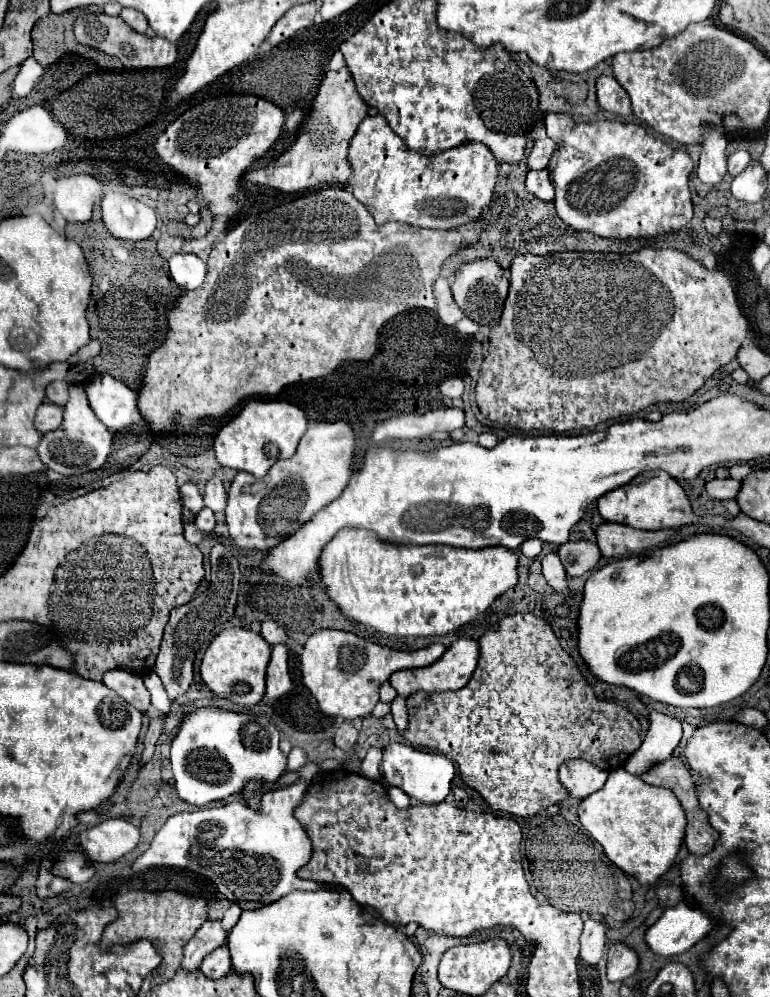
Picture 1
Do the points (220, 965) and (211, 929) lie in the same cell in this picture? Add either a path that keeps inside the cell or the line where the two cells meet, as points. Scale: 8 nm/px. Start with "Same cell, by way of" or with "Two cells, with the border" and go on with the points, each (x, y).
Two cells, with the border (199, 970), (202, 960), (204, 960), (204, 958), (208, 956), (210, 952), (216, 951), (216, 948), (220, 948), (220, 946), (224, 946)

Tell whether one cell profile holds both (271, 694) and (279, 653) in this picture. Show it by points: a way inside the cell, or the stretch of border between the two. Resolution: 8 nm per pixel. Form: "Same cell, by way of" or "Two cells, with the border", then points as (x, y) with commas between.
Same cell, by way of (272, 691), (279, 671)

